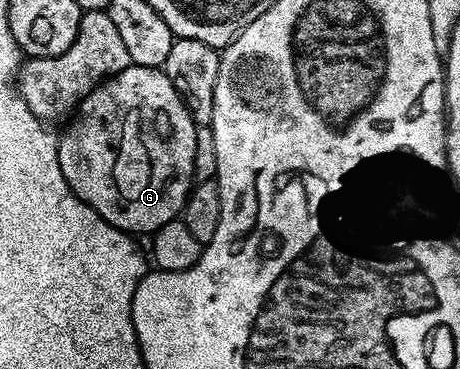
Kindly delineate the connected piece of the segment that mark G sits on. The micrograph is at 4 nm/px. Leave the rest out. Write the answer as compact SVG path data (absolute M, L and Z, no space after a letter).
M130 65L125 67L117 75L107 78L102 85L96 85L95 89L81 102L73 116L66 122L67 130L59 137L59 162L61 171L69 183L69 187L82 199L93 211L97 211L113 227L132 235L141 232L154 234L165 223L176 220L182 214L184 205L192 193L193 178L195 175L195 152L197 151L197 126L191 118L191 112L187 110L187 104L183 102L183 96L177 91L167 74L162 68L154 69L144 65Z

